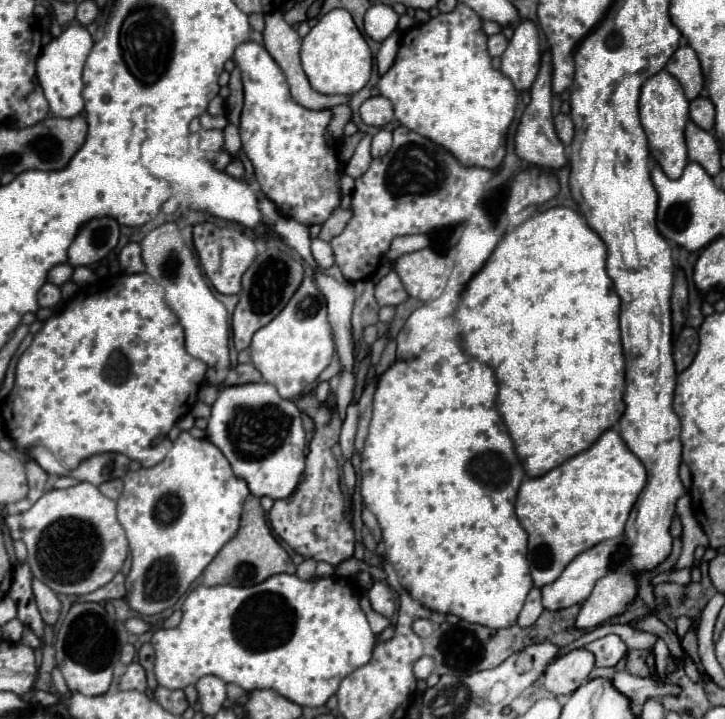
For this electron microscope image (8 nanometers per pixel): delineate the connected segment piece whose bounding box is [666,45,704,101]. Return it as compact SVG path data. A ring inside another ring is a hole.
M688 45L680 47L666 63L666 71L680 81L680 85L684 87L684 93L690 101L700 95L700 91L704 87L704 75L702 75L700 61L692 47L688 47Z

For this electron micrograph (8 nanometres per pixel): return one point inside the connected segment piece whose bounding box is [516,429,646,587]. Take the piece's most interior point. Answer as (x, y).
(586, 500)

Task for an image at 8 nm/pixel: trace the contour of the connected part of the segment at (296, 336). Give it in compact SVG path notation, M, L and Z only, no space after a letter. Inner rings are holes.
M304 277L288 305L262 329L258 329L248 347L252 363L264 381L274 385L284 399L298 397L328 367L334 355L334 341L326 317L326 299L310 277Z

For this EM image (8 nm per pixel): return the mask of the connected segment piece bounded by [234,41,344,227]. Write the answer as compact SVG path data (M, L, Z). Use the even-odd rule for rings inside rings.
M242 43L234 53L236 65L242 71L242 83L244 83L244 109L240 119L240 137L242 137L242 149L246 157L254 165L254 175L260 185L260 191L264 197L268 197L280 213L288 209L288 215L296 219L302 225L322 225L338 207L340 207L340 177L344 173L342 161L336 157L332 143L326 137L326 129L330 125L332 109L320 109L312 111L302 105L298 105L290 97L288 81L282 73L282 69L276 65L276 61L270 57L270 53L254 43Z

